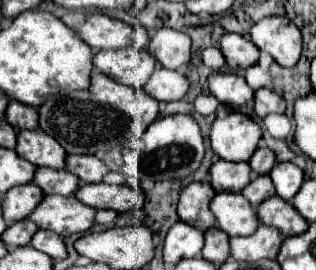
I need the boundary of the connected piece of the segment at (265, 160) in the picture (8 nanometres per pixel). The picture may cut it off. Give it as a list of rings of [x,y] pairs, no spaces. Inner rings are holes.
[[[268,147],[266,149],[256,149],[248,163],[252,167],[252,175],[268,175],[270,169],[276,165],[276,155]]]

